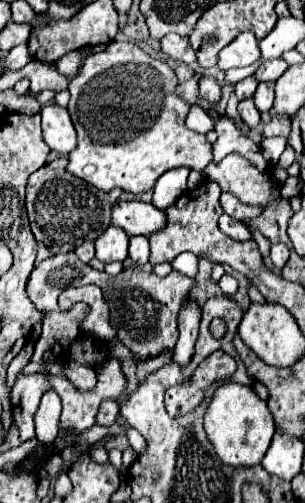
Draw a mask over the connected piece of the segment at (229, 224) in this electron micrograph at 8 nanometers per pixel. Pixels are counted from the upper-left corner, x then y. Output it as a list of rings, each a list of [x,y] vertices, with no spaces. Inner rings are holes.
[[[222,215],[222,217],[220,217],[218,227],[220,227],[222,233],[226,233],[228,237],[232,237],[234,241],[248,241],[248,239],[252,239],[248,227],[242,225],[242,223],[236,221],[236,219],[230,219],[228,215]]]

